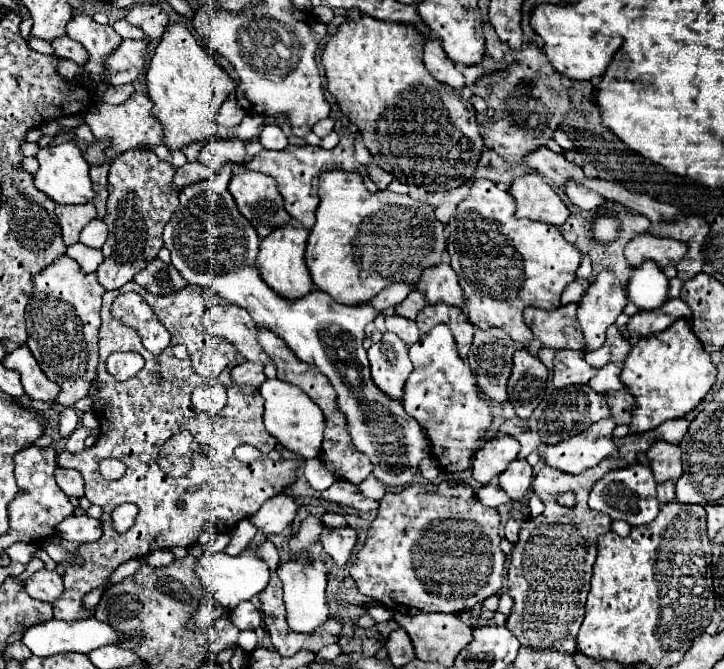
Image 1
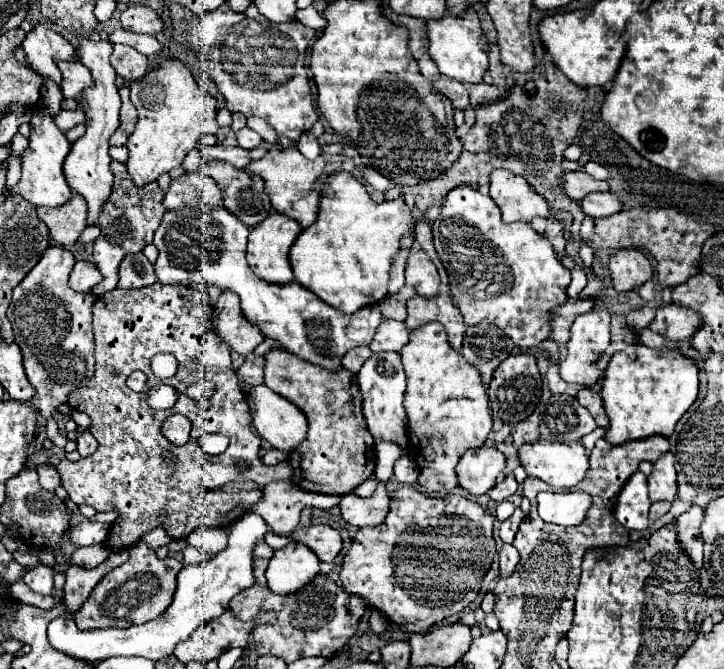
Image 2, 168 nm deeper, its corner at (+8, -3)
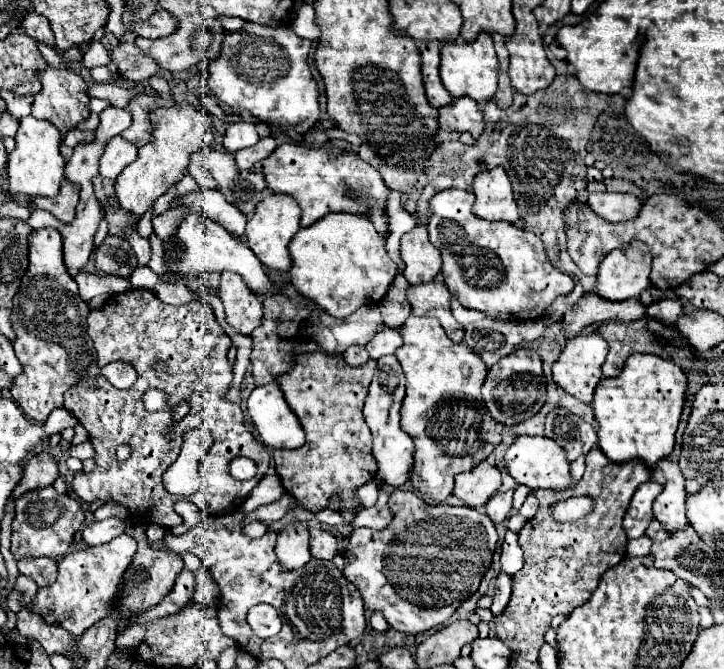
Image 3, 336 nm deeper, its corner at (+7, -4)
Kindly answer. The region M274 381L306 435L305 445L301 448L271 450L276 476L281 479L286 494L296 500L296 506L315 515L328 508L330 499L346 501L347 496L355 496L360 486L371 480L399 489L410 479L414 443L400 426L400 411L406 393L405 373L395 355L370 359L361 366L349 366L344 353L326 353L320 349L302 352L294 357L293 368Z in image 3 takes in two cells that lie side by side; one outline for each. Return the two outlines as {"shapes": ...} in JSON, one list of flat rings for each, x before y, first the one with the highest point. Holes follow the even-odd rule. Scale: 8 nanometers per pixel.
{"shapes":[[[319,349,316,352,302,352,296,355,293,368,274,380,284,394,287,405,299,419,305,431,306,442,295,450,271,450,272,464,286,494,290,494,296,500,296,506,308,510,311,515,327,509,330,499,346,501,347,496,355,496,360,486,376,479,377,461,371,453,372,435,362,411,375,369,376,360,370,359,361,366,349,366,345,362,344,353,326,353]],[[395,355,376,360,377,369,369,384,363,416,372,435,371,453,377,461,376,481,399,489,410,479,413,467,414,443,400,426,400,411,405,399,405,373]]]}

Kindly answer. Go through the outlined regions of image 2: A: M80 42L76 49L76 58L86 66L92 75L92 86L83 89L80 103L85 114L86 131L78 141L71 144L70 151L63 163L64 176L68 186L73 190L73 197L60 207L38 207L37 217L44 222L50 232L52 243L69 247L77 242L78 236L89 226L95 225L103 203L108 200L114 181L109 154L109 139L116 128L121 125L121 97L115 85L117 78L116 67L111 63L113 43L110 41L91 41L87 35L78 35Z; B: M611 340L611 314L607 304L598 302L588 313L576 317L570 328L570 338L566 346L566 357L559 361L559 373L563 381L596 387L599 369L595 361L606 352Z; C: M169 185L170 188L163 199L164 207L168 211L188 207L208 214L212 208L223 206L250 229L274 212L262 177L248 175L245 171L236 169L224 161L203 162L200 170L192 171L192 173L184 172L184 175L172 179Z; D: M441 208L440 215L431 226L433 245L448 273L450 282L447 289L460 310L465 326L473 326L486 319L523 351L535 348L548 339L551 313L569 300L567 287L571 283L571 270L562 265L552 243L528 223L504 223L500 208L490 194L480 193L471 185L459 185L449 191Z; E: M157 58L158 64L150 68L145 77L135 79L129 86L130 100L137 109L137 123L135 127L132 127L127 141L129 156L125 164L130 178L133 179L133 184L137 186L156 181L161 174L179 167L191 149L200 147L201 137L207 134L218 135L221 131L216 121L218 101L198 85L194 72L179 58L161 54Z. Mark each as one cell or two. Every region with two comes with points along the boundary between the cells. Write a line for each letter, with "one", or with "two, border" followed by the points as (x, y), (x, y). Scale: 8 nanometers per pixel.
A: two, border (73, 192), (76, 191), (85, 201), (87, 225)
B: one
C: two, border (200, 169), (215, 182), (221, 191), (223, 205)
D: one
E: one

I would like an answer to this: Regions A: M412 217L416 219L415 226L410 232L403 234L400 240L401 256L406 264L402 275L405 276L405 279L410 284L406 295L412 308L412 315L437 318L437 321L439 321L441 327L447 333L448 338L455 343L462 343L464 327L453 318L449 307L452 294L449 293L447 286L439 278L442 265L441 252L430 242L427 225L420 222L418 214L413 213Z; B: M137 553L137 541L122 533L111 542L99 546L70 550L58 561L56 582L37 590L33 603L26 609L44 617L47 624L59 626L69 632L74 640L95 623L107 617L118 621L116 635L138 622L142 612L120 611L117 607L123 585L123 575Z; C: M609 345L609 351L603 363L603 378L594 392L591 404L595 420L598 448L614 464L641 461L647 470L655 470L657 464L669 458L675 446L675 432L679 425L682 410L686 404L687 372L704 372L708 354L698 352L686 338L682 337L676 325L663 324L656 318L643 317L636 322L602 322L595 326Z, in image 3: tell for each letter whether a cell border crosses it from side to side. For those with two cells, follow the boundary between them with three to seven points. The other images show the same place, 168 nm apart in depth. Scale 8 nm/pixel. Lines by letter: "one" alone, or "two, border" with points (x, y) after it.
A: two, border (438, 278), (424, 281), (410, 285)
B: one
C: two, border (686, 372), (669, 359), (652, 353), (635, 352), (624, 362), (618, 375), (603, 377)

